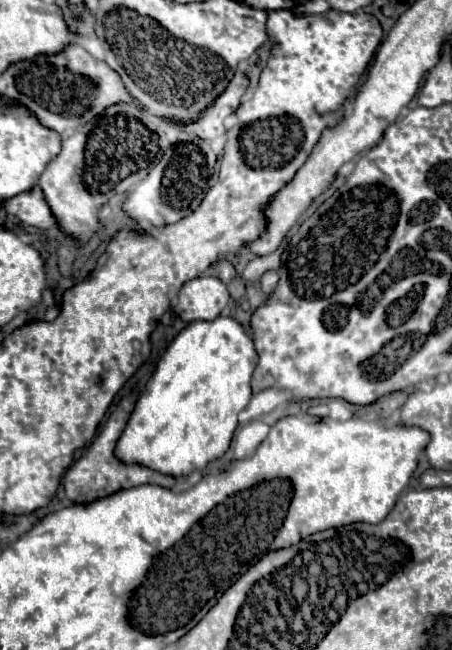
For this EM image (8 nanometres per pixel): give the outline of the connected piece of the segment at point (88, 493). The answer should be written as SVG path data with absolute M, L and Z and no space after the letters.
M130 391L128 397L122 397L116 405L116 409L110 413L106 425L102 427L102 431L98 433L98 437L92 441L92 445L88 447L88 451L80 457L80 461L76 461L64 475L64 491L66 497L76 503L76 505L84 505L84 503L92 503L96 499L108 497L120 489L130 489L130 487L138 487L144 483L152 483L152 485L160 485L160 487L174 487L176 485L176 477L170 475L162 475L158 471L152 471L144 465L136 465L136 463L122 463L116 455L114 455L114 447L116 441L120 439L128 417L134 409L134 403L138 399L138 391Z

